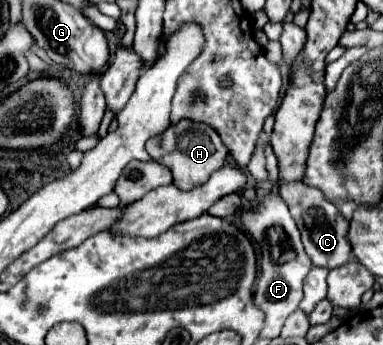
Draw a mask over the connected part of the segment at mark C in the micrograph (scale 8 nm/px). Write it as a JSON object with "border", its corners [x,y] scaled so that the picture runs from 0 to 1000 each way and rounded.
{"border":[[[794,528],[731,533],[726,562],[752,591],[757,620],[789,678],[789,707],[799,719],[799,736],[809,742],[820,771],[872,783],[914,754],[914,730],[919,730],[914,696],[909,696],[914,649],[888,626],[888,614],[877,614],[872,591],[846,580],[846,568],[825,545],[804,545]]]}

